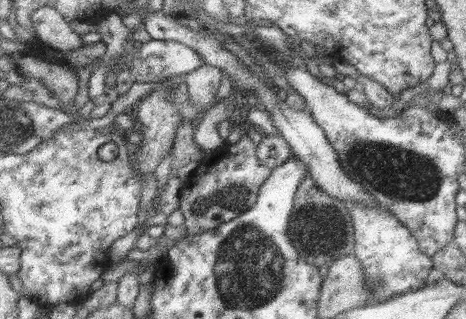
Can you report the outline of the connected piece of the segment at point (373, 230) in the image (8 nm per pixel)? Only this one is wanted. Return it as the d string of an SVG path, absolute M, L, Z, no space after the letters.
M344 202L351 214L355 234L354 253L365 271L365 285L371 293L369 303L383 303L407 291L421 289L435 276L432 259L419 249L419 243L407 225L403 225L385 207L363 208Z

